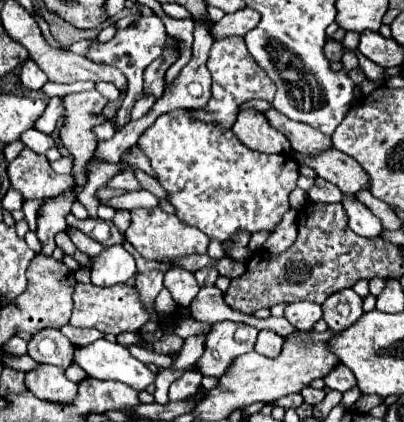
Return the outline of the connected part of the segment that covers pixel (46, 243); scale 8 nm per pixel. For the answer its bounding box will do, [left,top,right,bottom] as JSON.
[36,187,76,255]

